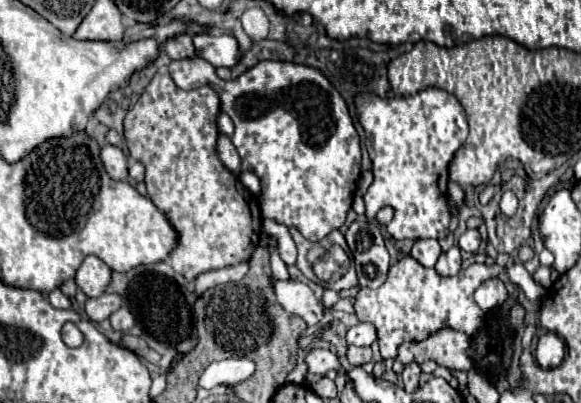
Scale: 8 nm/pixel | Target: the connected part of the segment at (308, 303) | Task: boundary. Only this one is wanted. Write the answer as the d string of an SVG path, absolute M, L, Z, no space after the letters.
M272 277L272 285L274 285L278 303L288 313L300 315L308 325L316 325L322 319L322 305L306 283L292 277L286 281Z

